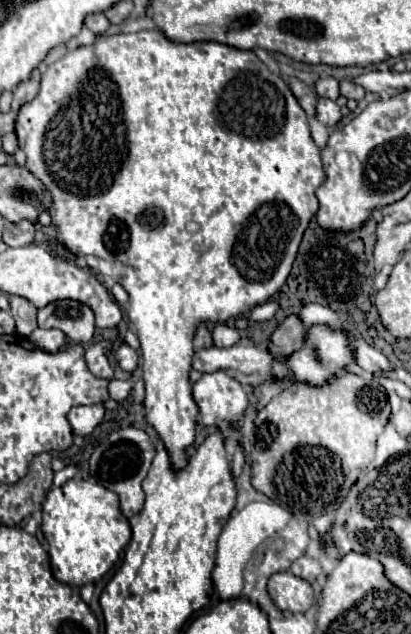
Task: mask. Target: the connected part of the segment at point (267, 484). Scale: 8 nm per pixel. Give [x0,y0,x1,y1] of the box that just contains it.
[250,371,390,519]

